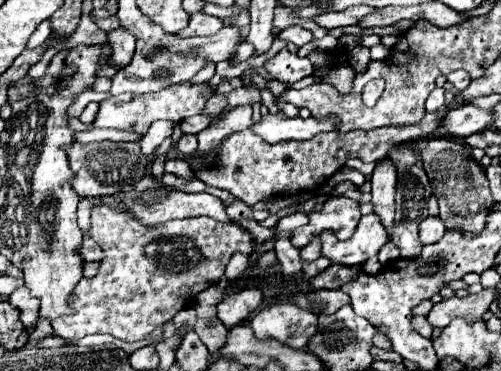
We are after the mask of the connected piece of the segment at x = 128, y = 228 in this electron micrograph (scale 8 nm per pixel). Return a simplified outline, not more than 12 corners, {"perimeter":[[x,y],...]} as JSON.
{"perimeter":[[110,205],[84,237],[98,275],[52,321],[64,339],[140,341],[216,285],[236,223],[152,227]]}

